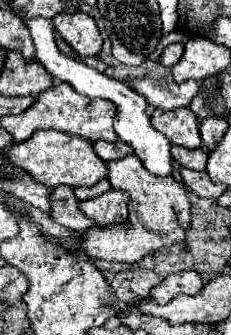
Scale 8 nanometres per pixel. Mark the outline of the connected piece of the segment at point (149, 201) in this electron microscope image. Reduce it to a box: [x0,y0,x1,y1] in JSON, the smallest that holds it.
[82,154,190,262]

